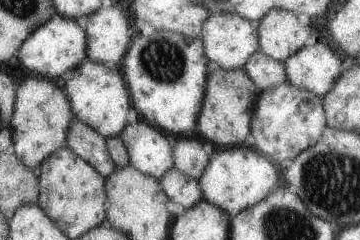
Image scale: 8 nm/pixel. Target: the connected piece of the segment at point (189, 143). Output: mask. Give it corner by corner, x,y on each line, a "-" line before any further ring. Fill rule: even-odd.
197,135
177,138
173,147
174,167
198,181
201,174
205,173
213,150
208,142

